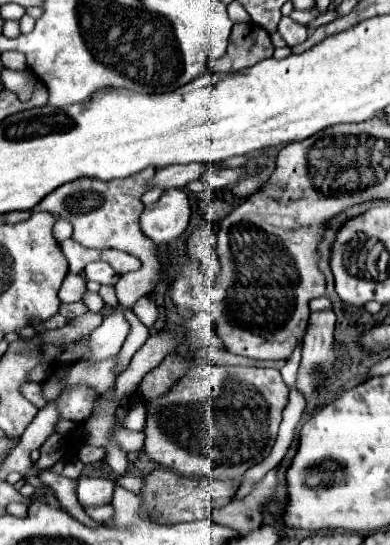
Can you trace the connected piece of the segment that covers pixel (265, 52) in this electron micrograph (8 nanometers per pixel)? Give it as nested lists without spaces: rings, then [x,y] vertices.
[[[236,23],[230,35],[230,45],[224,57],[214,59],[208,63],[208,71],[238,71],[244,67],[250,67],[252,63],[258,63],[260,59],[268,59],[274,53],[274,45],[270,41],[268,31],[264,31],[262,27],[256,27],[254,23]]]

